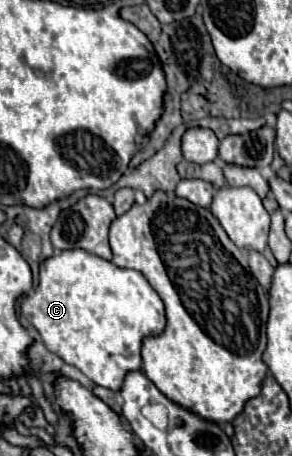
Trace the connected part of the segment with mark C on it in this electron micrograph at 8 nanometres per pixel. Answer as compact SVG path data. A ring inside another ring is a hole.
M60 250L46 258L36 290L22 300L20 310L50 352L114 392L120 390L126 372L140 370L142 340L166 326L164 304L142 272L118 268L86 250Z

